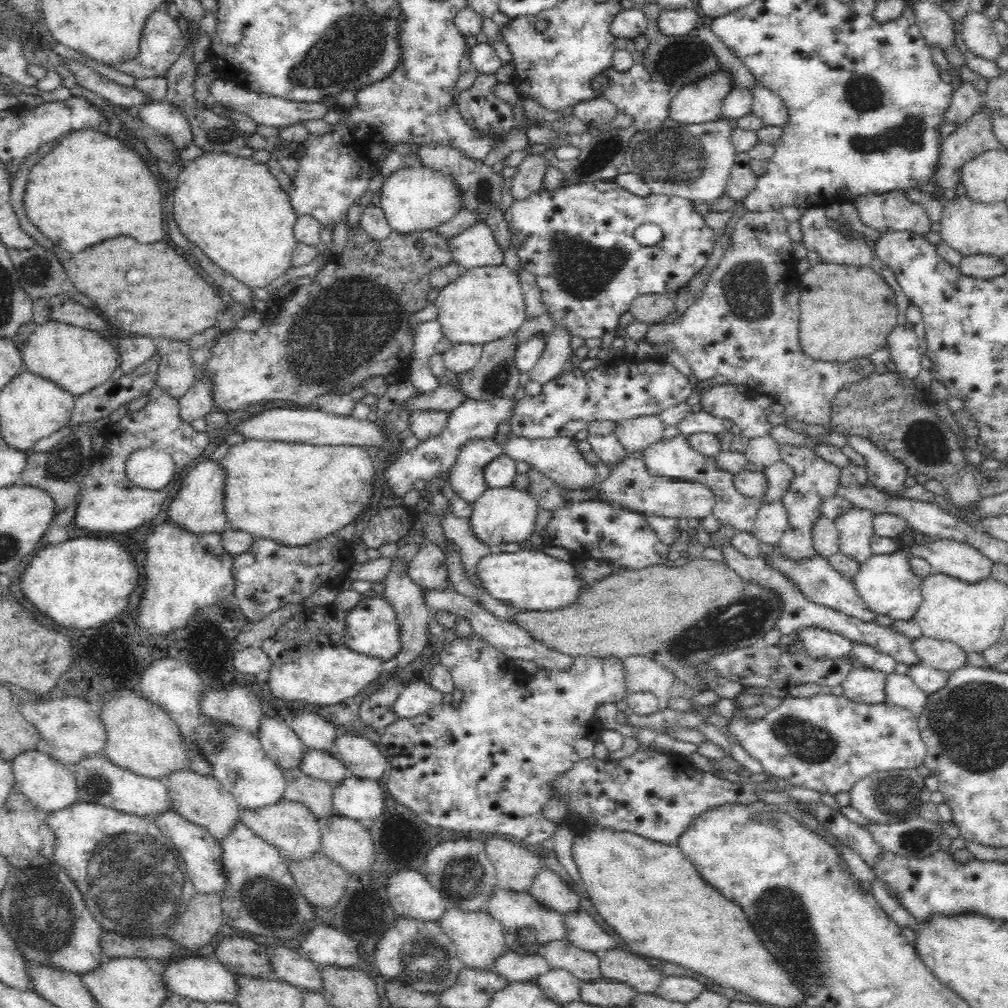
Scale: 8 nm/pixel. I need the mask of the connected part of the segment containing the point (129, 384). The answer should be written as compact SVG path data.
M157 347L156 352L150 354L148 360L138 364L132 372L126 372L126 374L118 372L106 382L100 384L100 386L95 386L87 393L75 397L75 407L68 425L76 426L76 424L81 425L83 422L98 420L98 418L103 416L109 416L110 413L117 410L120 406L128 404L131 400L148 396L149 392L156 386L160 357L159 347Z

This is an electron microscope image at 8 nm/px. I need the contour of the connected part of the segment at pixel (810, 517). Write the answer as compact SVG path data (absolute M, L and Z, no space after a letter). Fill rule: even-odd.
M782 444L779 450L780 460L792 467L794 478L790 487L781 499L788 516L788 528L779 540L780 551L794 561L800 561L817 556L812 546L813 528L816 520L823 516L822 504L838 494L840 470L836 465L826 462L818 456L813 448Z

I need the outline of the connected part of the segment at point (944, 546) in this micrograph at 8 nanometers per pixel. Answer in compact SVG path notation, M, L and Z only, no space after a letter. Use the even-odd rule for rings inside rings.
M948 539L932 542L914 541L910 557L924 558L931 565L931 574L946 574L969 583L988 578L993 563L976 548L960 541Z

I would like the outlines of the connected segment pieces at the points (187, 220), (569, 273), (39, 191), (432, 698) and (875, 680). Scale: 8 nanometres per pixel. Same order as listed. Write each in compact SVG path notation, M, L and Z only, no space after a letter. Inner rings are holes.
M205 152L203 156L186 161L183 170L177 172L180 176L172 192L174 220L194 246L200 246L212 262L251 290L268 287L278 276L284 275L290 268L290 258L297 245L293 228L298 215L267 163L254 162L250 157L238 157L233 153Z
M597 180L596 182L580 183L564 188L558 187L552 190L540 188L538 192L534 192L534 194L528 196L528 198L524 198L524 200L513 201L511 206L506 210L506 213L503 214L503 218L510 230L510 244L516 250L520 266L524 267L528 273L532 273L534 279L536 279L536 284L541 291L541 299L544 303L546 314L552 318L556 326L566 327L576 342L586 338L601 339L606 332L614 331L614 328L619 324L618 319L620 315L628 311L630 302L642 294L666 295L668 292L678 292L680 289L684 289L688 284L688 280L706 264L708 256L714 250L714 231L706 225L704 217L696 213L696 209L692 207L692 202L688 199L679 196L668 197L665 194L654 194L652 192L648 196L639 197L620 188L612 180ZM645 222L653 222L662 228L663 237L654 246L642 246L635 239L634 230Z
M82 129L68 133L27 174L23 196L26 216L46 238L50 238L58 248L68 252L80 252L88 246L100 244L102 240L116 236L132 236L144 244L162 240L162 194L148 166L138 154L140 153L130 150L120 140L95 130Z
M424 681L401 684L400 694L394 700L392 711L397 717L410 718L434 708L442 702L442 693Z
M855 664L841 686L849 701L880 704L885 701L885 682L884 673Z

